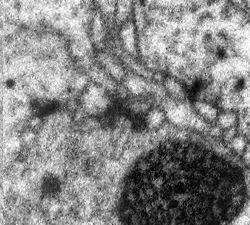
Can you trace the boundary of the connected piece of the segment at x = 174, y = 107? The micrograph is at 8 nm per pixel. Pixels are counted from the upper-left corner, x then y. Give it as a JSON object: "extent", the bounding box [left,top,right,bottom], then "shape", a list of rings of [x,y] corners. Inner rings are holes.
{"extent":[149,94,223,138],"shape":[[[167,94],[167,102],[155,104],[153,99],[149,99],[150,106],[157,106],[163,110],[166,121],[174,127],[191,126],[193,130],[202,132],[205,136],[213,138],[223,138],[223,128],[217,123],[210,123],[203,115],[201,115],[194,107],[191,96],[188,95],[184,100],[171,98]]]}

